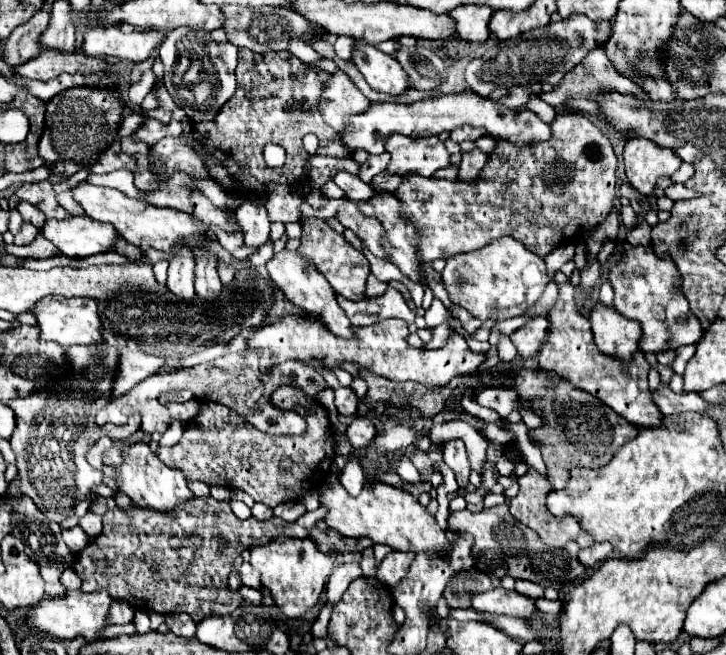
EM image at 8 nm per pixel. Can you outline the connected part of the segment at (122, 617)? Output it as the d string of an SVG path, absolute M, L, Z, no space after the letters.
M112 601L108 611L108 623L130 623L134 619L134 609L126 601Z

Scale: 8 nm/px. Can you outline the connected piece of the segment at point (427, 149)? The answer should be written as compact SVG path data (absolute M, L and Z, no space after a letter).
M390 135L390 139L386 139L386 151L392 157L386 167L388 175L416 173L432 177L436 169L450 165L450 153L438 137L410 139L404 135Z

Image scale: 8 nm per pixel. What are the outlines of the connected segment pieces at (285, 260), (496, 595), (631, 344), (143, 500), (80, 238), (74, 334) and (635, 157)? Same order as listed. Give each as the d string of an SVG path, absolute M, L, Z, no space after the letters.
M282 249L280 253L274 253L274 257L266 263L266 269L272 277L272 281L284 291L284 295L298 305L300 309L304 309L306 313L318 315L326 327L330 327L330 331L334 331L334 335L342 335L342 337L350 337L352 329L350 329L350 321L346 317L346 313L342 311L342 307L336 301L336 293L332 291L330 283L326 281L326 277L322 273L316 271L314 263L310 259L306 259L304 255L300 255L298 251L290 251L290 249Z
M502 587L472 595L472 607L482 613L512 615L520 619L532 619L538 613L538 607L530 597L522 597L516 591L506 591Z
M596 303L590 309L590 323L598 349L622 359L622 363L630 363L630 355L638 351L638 339L642 333L640 325L604 303Z
M136 443L126 447L122 451L122 465L118 469L120 473L116 477L116 485L132 499L134 505L164 511L164 509L174 509L180 501L194 497L194 493L186 485L186 477L182 475L182 471L166 467L146 443Z
M90 217L46 219L40 233L64 255L78 259L108 251L118 239L118 233L110 223L94 221Z
M46 297L36 307L32 309L36 315L36 327L40 329L40 339L42 341L56 341L62 347L68 345L98 345L102 343L100 335L100 319L96 313L96 303L92 299L58 299L58 297Z
M632 137L624 147L624 165L630 185L642 195L650 195L656 179L662 175L670 177L682 165L682 159L672 149L660 147L644 137Z

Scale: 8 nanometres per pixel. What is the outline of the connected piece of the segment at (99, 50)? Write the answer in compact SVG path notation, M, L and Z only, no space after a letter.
M118 27L88 29L82 41L82 51L92 57L118 57L128 61L146 61L164 35L160 31L122 33Z

